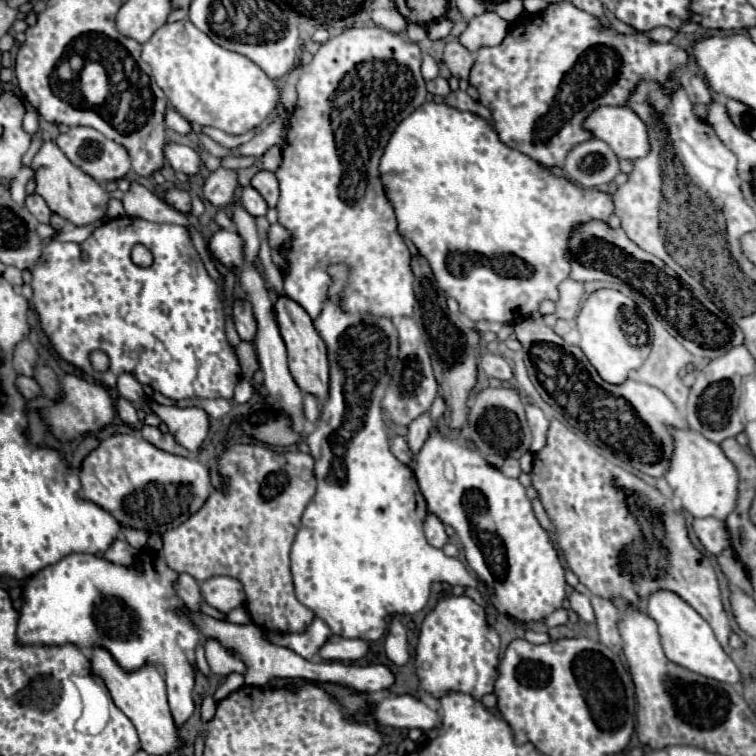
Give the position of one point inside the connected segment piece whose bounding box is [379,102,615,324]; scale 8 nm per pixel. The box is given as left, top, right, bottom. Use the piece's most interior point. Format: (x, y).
(458, 191)

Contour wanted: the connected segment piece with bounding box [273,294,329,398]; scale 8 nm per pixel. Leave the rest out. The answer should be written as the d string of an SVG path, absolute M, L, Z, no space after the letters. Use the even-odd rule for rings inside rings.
M279 294L277 300L273 302L273 314L275 314L277 326L279 326L281 338L287 346L289 370L291 370L297 386L301 386L303 392L309 392L317 398L325 398L327 384L329 384L329 366L327 366L327 358L325 358L325 344L321 342L321 336L317 334L317 330L313 330L309 314L301 308L301 304L297 304L295 300L291 300L285 294Z

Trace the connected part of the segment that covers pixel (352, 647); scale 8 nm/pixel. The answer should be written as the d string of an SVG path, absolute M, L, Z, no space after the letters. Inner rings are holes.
M331 636L329 642L321 648L319 656L323 660L339 660L339 662L355 662L361 660L369 652L369 644L363 640L347 640L341 636Z

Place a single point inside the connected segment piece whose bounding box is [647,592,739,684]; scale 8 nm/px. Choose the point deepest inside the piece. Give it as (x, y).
(688, 640)

